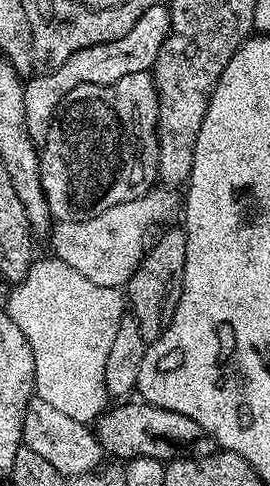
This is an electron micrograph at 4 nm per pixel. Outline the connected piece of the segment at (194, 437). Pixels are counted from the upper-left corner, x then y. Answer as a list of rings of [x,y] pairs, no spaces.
[[[143,400],[132,401],[105,409],[95,420],[94,433],[100,439],[100,448],[105,455],[113,454],[121,460],[153,458],[167,464],[176,458],[206,457],[217,449],[215,440],[201,426],[194,424],[190,416],[152,406]]]

